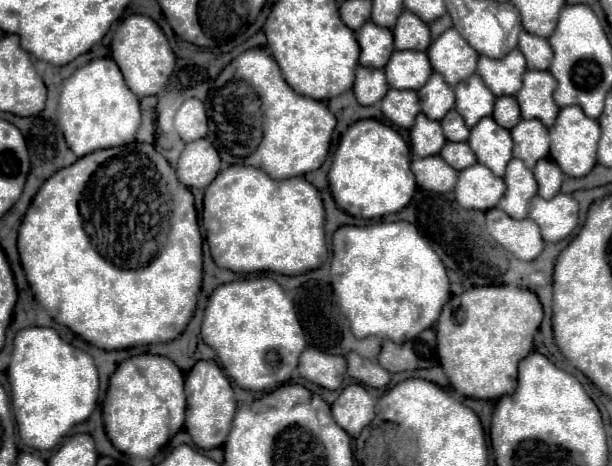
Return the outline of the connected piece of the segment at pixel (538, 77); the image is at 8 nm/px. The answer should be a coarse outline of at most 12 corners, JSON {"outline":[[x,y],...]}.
{"outline":[[528,70],[516,94],[522,118],[552,126],[560,110],[550,72]]}

